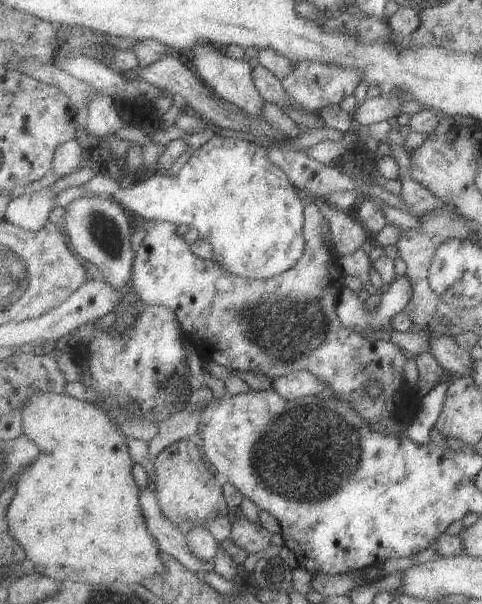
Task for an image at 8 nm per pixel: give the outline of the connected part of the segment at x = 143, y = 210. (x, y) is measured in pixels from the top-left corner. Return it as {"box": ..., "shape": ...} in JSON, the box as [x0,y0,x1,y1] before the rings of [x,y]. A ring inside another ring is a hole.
{"box":[81,136,307,280],"shape":[[[214,136],[203,146],[193,152],[193,155],[188,160],[188,163],[178,174],[170,176],[168,174],[153,173],[151,176],[143,179],[137,179],[129,187],[124,188],[120,186],[116,180],[113,180],[111,176],[106,177],[100,173],[94,178],[91,178],[88,182],[81,185],[84,187],[85,192],[88,194],[96,194],[96,196],[112,196],[113,199],[118,200],[124,208],[132,210],[133,212],[143,217],[145,221],[172,222],[176,225],[188,225],[189,227],[196,228],[200,232],[200,236],[205,240],[213,250],[213,259],[218,262],[224,270],[228,270],[230,274],[236,274],[236,276],[242,276],[244,278],[250,278],[252,280],[266,280],[272,277],[276,277],[286,273],[288,270],[298,265],[298,262],[302,261],[304,257],[307,241],[305,236],[305,206],[306,201],[300,191],[294,187],[294,184],[290,181],[290,178],[286,176],[286,172],[274,164],[268,156],[268,147],[260,146],[260,144],[254,144],[254,142],[248,142],[244,138],[226,138],[226,136]]]}

